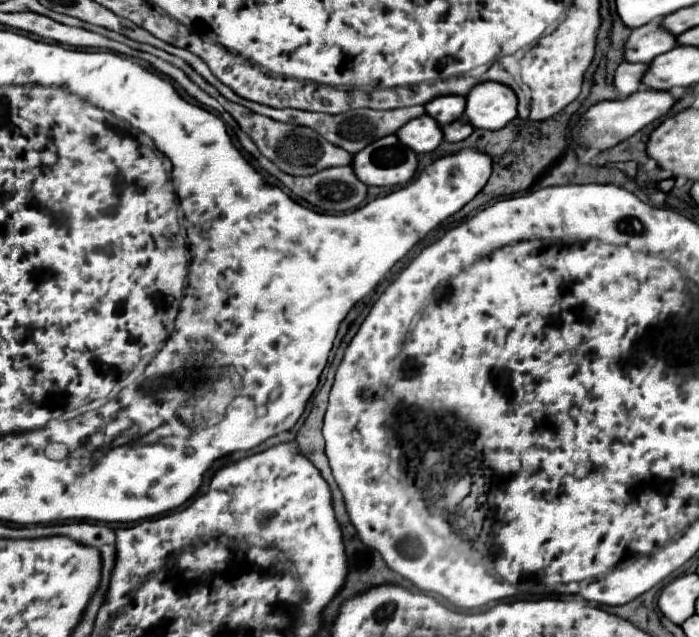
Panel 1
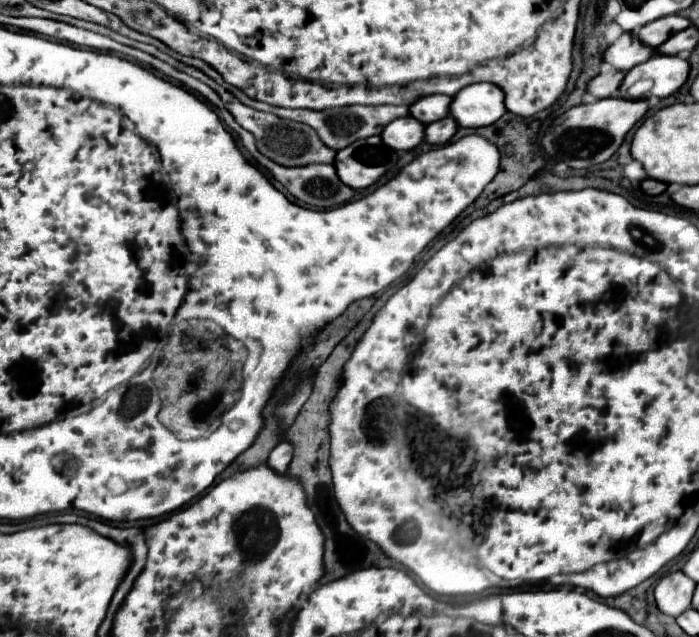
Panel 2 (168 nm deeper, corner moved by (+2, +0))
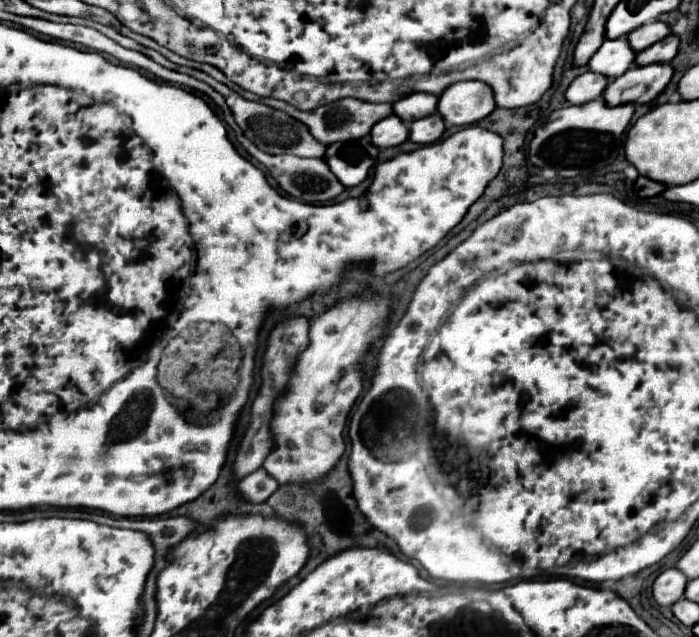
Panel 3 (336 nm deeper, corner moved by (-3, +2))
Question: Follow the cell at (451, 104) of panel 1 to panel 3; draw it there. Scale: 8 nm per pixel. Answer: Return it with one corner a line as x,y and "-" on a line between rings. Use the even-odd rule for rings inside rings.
413,92
405,98
401,98
399,102
393,104
395,114
405,122
411,124
413,120
431,116
437,110
437,102
439,98
433,94
425,94
425,92

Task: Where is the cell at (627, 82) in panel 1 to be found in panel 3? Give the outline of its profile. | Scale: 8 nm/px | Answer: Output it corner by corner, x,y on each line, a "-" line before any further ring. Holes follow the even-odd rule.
585,72
573,80
573,84
565,92
565,98
569,104
585,104
601,98
607,84
609,84
607,76
597,72

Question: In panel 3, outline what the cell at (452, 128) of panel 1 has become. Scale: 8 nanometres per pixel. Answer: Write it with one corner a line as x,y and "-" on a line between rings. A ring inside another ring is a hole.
437,112
437,114
431,114
427,118
413,122
409,140
417,142
417,144
433,144
441,138
443,132
445,132
445,122
443,122
441,114

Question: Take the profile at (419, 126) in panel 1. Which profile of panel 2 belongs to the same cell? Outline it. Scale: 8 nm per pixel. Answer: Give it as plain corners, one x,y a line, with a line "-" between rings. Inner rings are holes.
412,116
396,118
388,124
388,128
384,128
380,138
392,150
412,150
424,140
424,124

